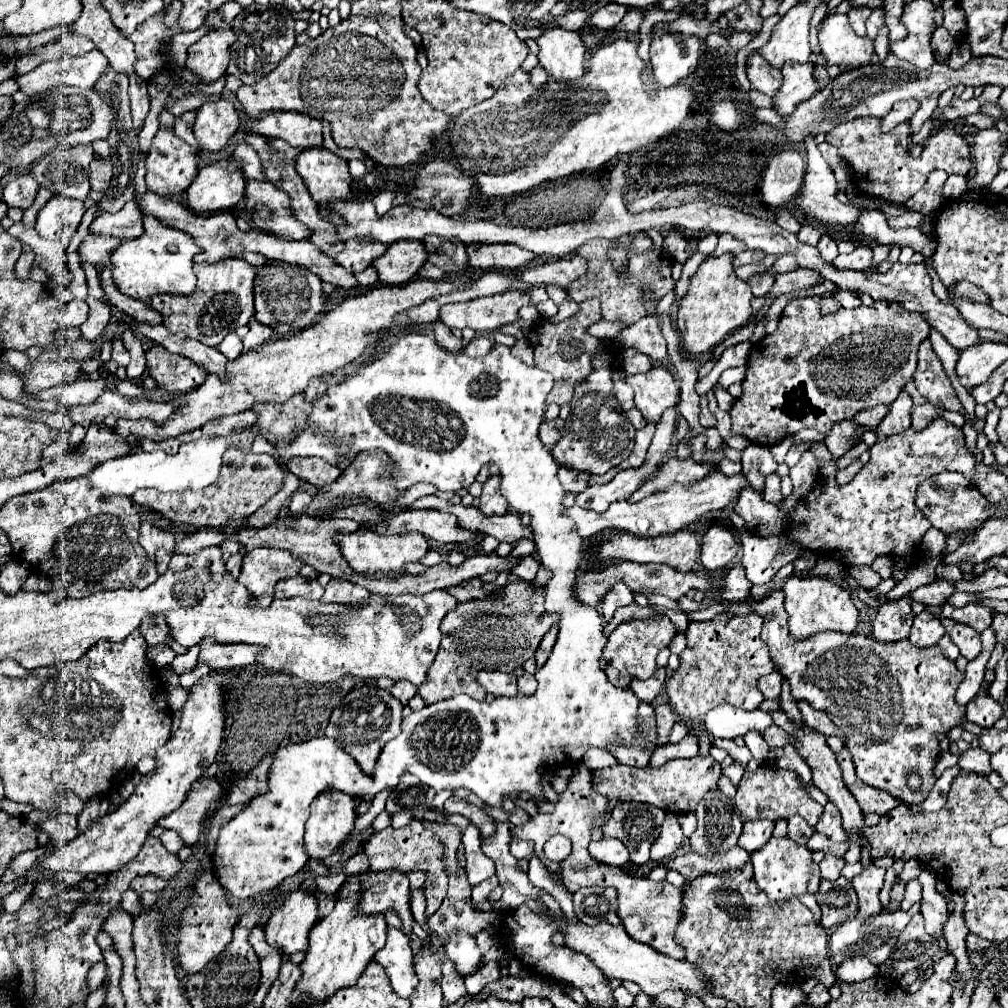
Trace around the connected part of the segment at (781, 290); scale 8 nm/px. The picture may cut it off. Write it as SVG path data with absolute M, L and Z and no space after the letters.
M795 270L795 272L787 272L787 274L781 274L777 276L769 296L775 298L775 296L781 296L781 294L787 294L787 292L793 292L793 290L807 290L815 284L819 284L823 278L819 274L815 274L813 270Z

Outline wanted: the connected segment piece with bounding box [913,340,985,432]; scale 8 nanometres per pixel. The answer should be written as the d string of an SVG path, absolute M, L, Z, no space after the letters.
M923 340L923 344L919 344L919 360L917 360L917 370L913 376L915 388L919 390L921 396L925 396L931 404L949 410L949 412L959 412L965 416L965 422L969 422L977 432L983 432L985 426L985 418L977 418L973 416L971 420L967 418L965 408L961 406L949 378L945 376L941 362L937 358L937 354L931 348L929 340Z

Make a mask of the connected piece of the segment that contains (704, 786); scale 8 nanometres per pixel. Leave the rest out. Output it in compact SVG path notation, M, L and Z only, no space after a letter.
M695 756L687 760L667 760L663 766L653 768L631 768L615 764L611 768L601 768L593 772L593 788L607 798L607 808L611 810L617 802L645 802L657 806L669 814L693 812L695 804L705 796L705 792L717 788L721 776L721 766L711 756Z

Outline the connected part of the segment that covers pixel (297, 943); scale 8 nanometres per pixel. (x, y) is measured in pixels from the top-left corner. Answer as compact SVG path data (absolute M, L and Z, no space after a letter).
M303 888L291 892L281 906L273 910L265 926L265 940L269 946L279 948L281 954L295 954L307 950L309 930L317 922L315 896Z

